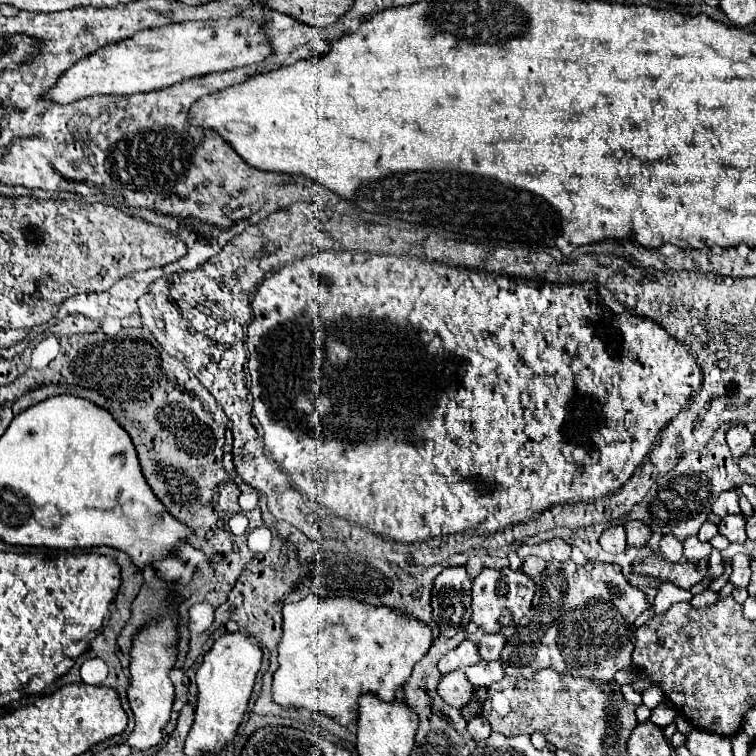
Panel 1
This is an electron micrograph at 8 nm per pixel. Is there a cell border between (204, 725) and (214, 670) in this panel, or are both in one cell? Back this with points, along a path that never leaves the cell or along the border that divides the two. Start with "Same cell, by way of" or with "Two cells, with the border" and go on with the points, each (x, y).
Same cell, by way of (205, 724)

